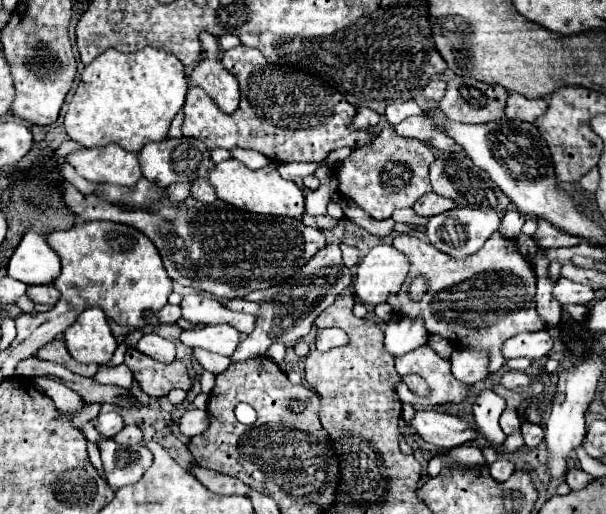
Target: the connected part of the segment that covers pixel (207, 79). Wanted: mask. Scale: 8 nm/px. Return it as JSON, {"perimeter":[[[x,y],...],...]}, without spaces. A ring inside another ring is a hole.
{"perimeter":[[[203,31],[201,53],[201,61],[189,75],[191,85],[199,85],[225,113],[233,113],[239,107],[239,81],[223,67],[217,37]]]}

